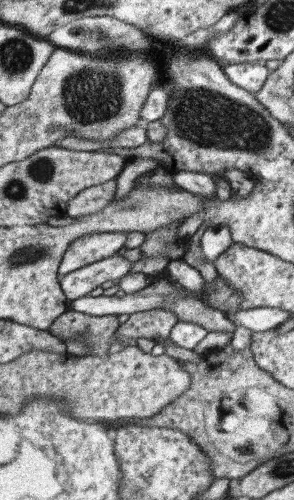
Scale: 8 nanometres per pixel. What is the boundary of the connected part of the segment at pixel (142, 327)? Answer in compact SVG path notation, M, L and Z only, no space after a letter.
M164 309L147 310L129 314L128 319L119 325L115 334L125 338L168 339L169 332L175 324L170 311Z

